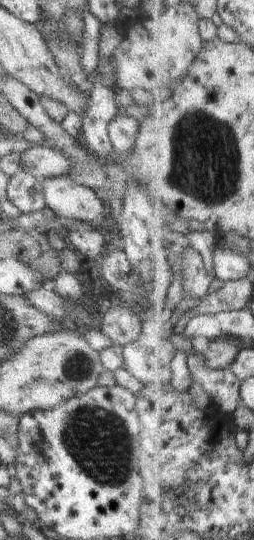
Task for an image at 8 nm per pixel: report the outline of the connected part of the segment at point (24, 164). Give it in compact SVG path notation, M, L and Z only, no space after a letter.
M31 145L21 153L21 169L32 174L40 183L45 178L55 178L58 176L69 175L69 159L50 145L35 146Z

